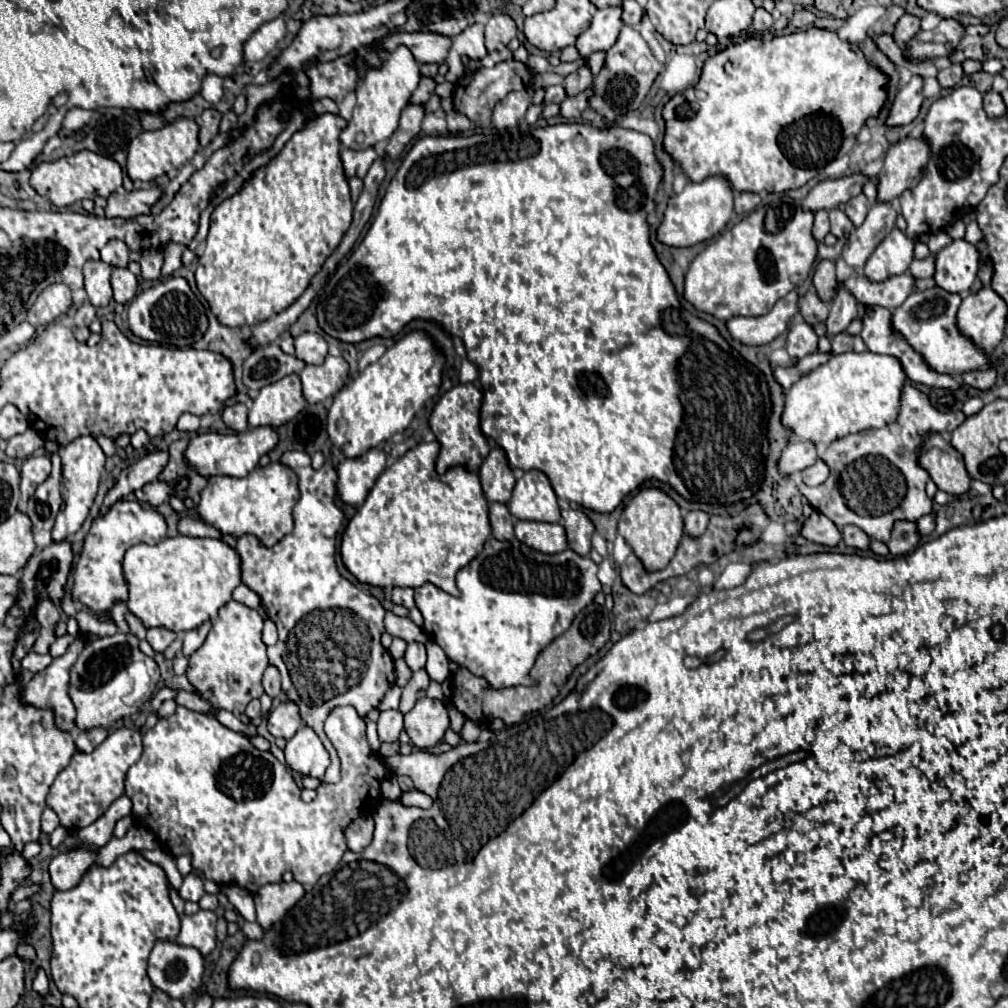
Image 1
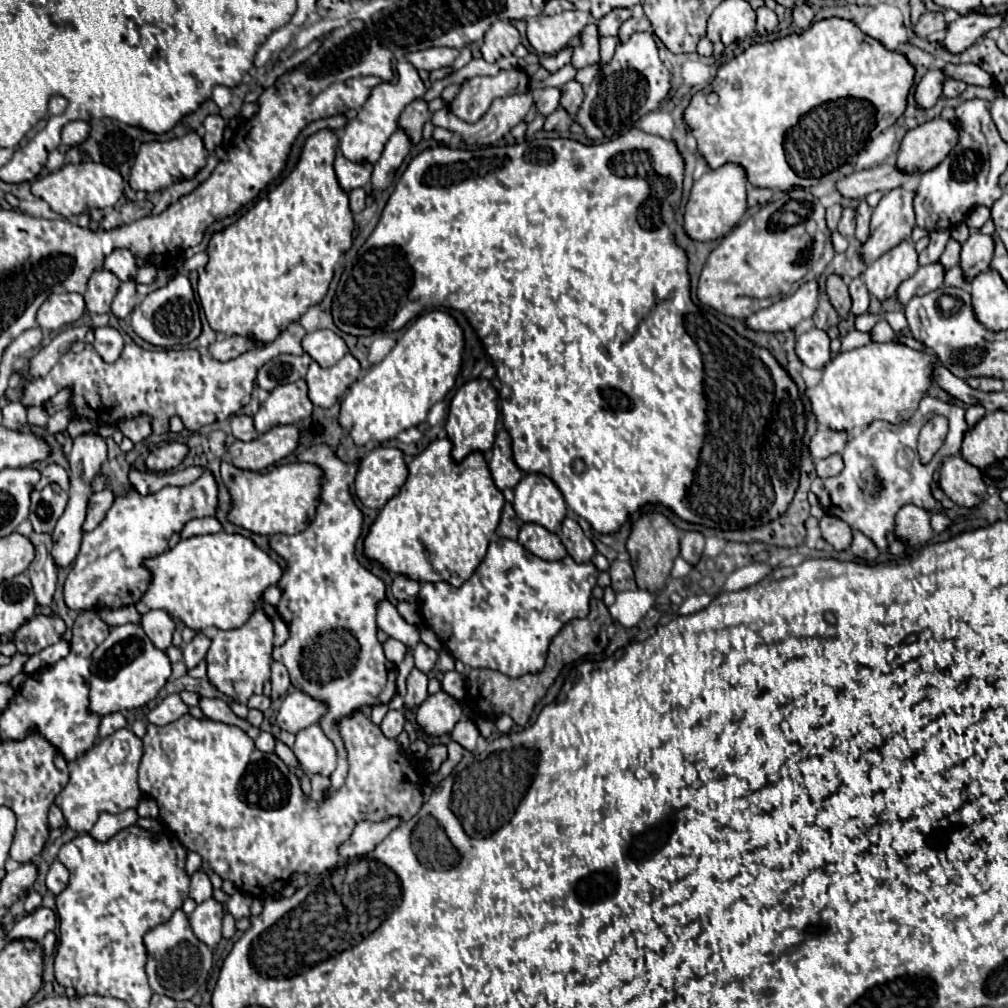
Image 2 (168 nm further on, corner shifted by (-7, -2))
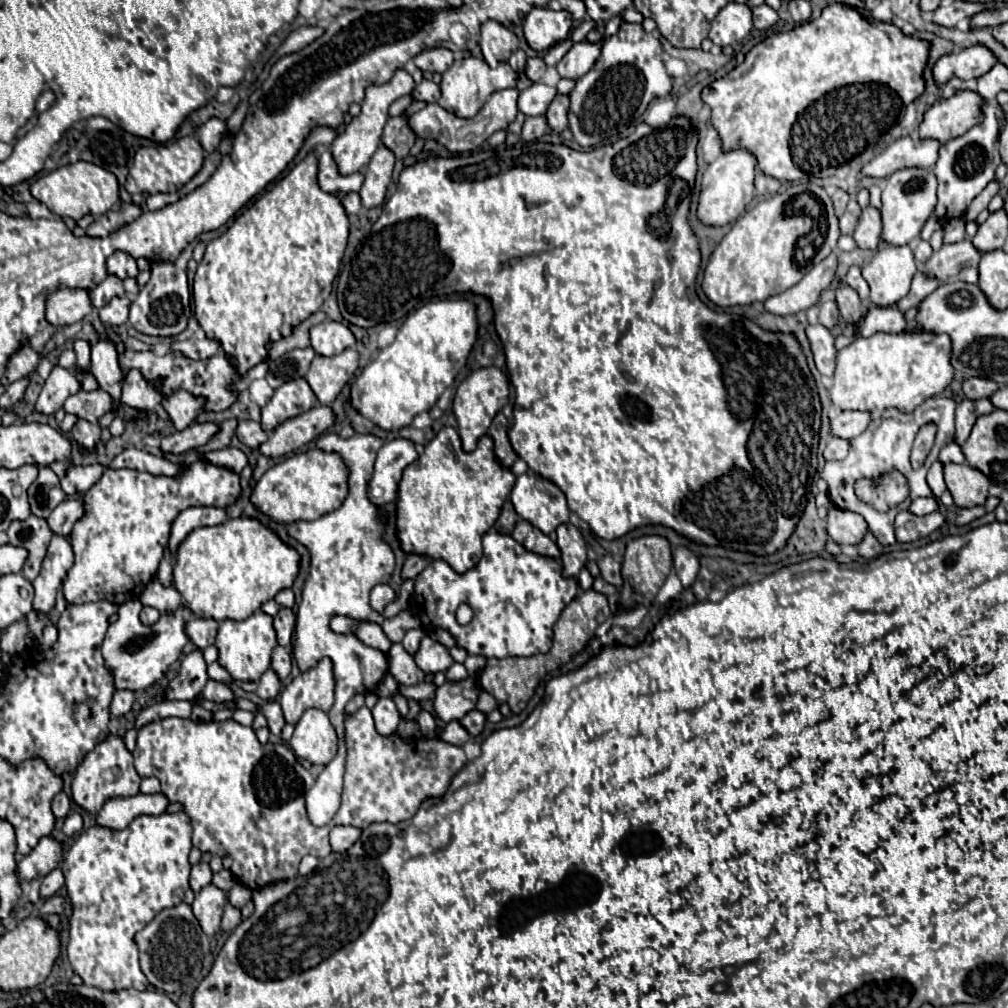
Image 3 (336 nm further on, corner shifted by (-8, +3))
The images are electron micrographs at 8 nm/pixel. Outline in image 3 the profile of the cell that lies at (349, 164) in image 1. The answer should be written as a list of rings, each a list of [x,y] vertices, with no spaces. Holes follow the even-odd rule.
[[[319,145],[317,147],[317,157],[319,157],[319,185],[325,191],[331,193],[351,193],[359,191],[363,185],[363,173],[351,173],[351,175],[341,175],[329,145]]]

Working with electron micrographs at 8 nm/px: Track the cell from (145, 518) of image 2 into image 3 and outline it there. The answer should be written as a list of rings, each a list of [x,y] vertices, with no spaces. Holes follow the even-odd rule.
[[[205,459],[191,463],[179,477],[155,477],[133,469],[107,469],[85,493],[87,515],[77,521],[69,535],[75,563],[63,579],[65,599],[69,603],[111,601],[121,605],[131,597],[141,597],[143,589],[157,577],[157,567],[175,517],[189,507],[227,509],[237,501],[239,493],[239,475]]]

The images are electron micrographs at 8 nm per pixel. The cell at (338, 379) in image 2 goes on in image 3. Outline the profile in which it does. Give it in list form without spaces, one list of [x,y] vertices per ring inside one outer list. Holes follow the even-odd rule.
[[[345,349],[345,353],[339,353],[337,357],[315,355],[305,379],[317,395],[319,403],[331,405],[345,387],[345,383],[355,375],[357,367],[359,353],[355,349]]]

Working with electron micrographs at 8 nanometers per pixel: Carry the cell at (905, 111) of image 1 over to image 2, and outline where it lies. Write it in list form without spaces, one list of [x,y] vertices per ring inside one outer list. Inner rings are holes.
[[[932,68],[926,72],[926,76],[916,86],[916,102],[922,108],[932,108],[936,100],[942,96],[942,82],[946,80],[946,74],[938,68]]]

